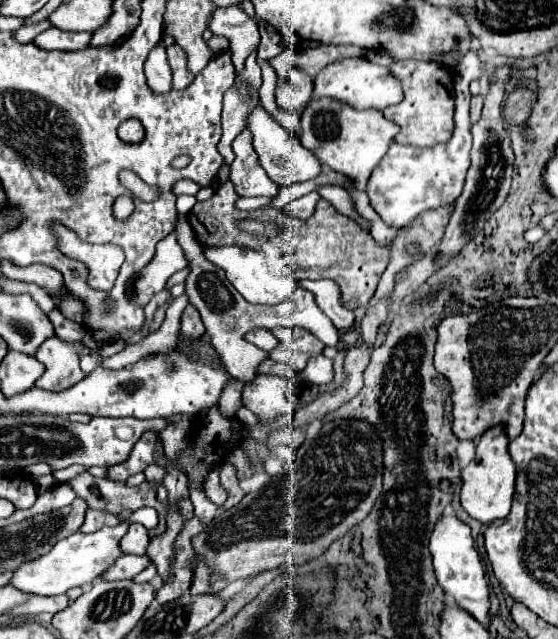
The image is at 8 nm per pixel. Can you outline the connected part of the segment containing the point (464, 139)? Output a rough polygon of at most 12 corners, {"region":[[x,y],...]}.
{"region":[[478,40],[457,66],[452,138],[392,142],[366,194],[388,226],[450,204],[470,166]]}

